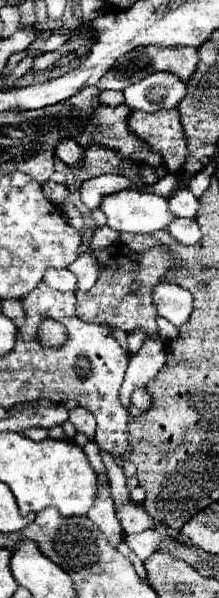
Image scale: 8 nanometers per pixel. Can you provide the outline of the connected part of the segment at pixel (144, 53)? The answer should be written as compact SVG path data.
M143 46L137 50L131 50L129 54L121 56L115 66L97 82L99 90L125 90L129 84L139 82L141 78L153 74L153 72L171 72L175 76L179 76L181 80L189 80L195 72L195 66L199 62L197 56L197 48L159 48L159 46Z

